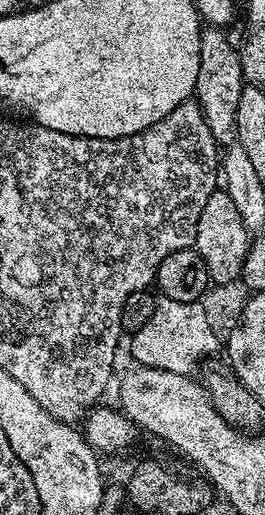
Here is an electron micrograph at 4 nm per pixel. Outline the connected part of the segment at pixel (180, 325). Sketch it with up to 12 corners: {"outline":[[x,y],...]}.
{"outline":[[157,299],[131,333],[137,365],[195,373],[221,337],[199,302]]}

